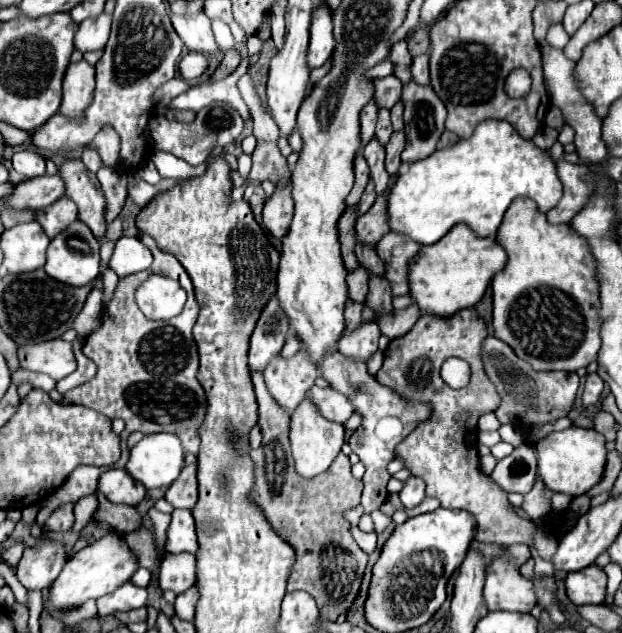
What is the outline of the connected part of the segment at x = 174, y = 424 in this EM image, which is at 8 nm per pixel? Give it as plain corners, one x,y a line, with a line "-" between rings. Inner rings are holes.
142,235
140,241
154,255
152,267
118,281
114,297
104,305
100,327
84,339
82,347
84,355
96,363
98,371
90,381
66,391
58,401
60,405
84,405
110,419
120,417
126,421
126,429
120,435
122,457
116,461
116,467
124,467
128,461
126,439
132,431
142,431
144,435
160,431
174,433
180,437
184,451
196,455
200,445
198,427
206,413
206,395
196,379
198,351
192,339
192,327
198,319
198,303
194,299
192,281
180,261
160,251
150,235
-
152,271
168,271
168,277
188,289
188,301
182,313
170,321
150,321
134,303
134,289
130,287
138,287

